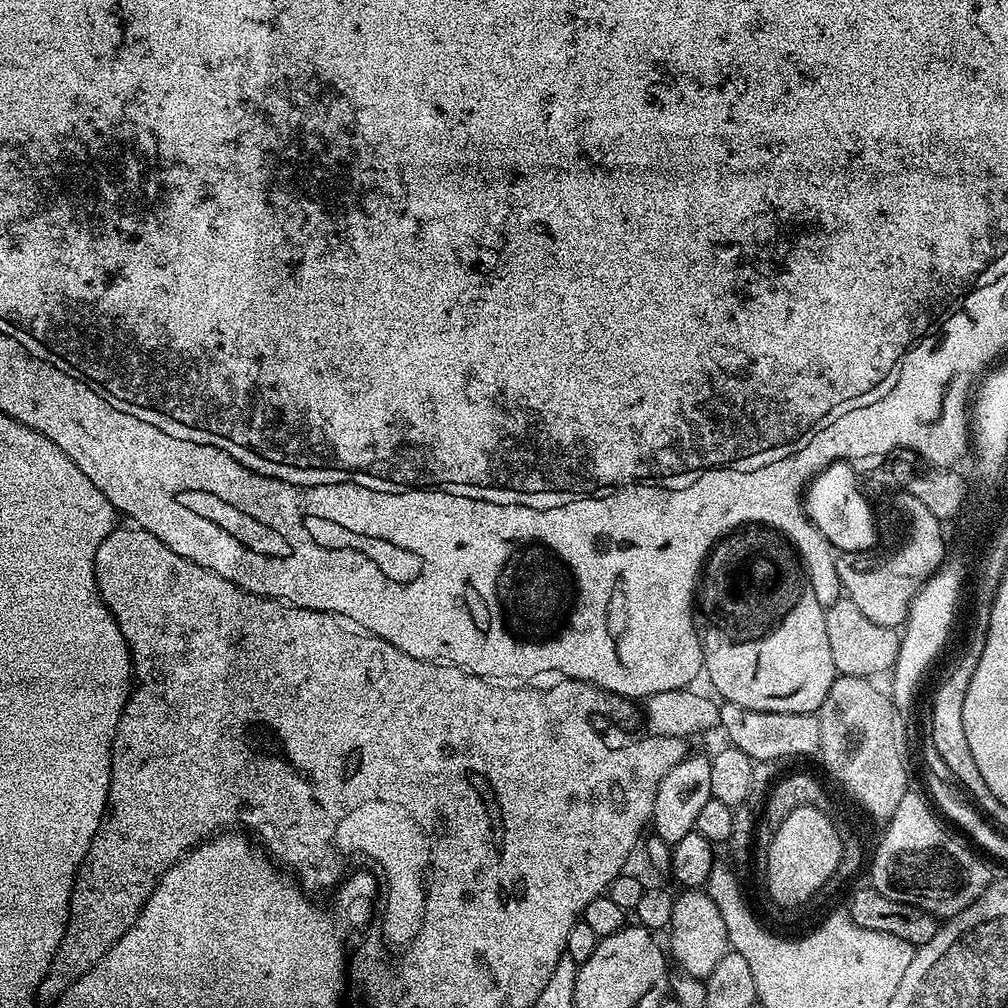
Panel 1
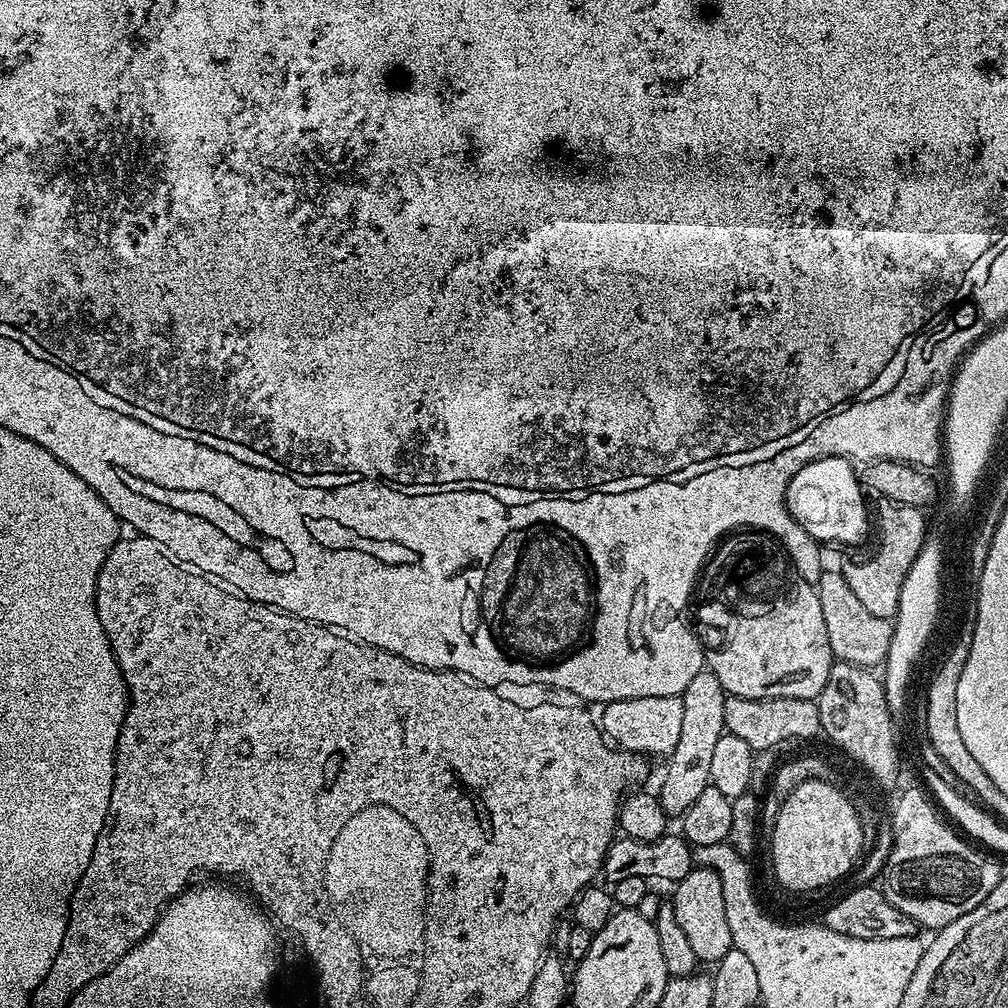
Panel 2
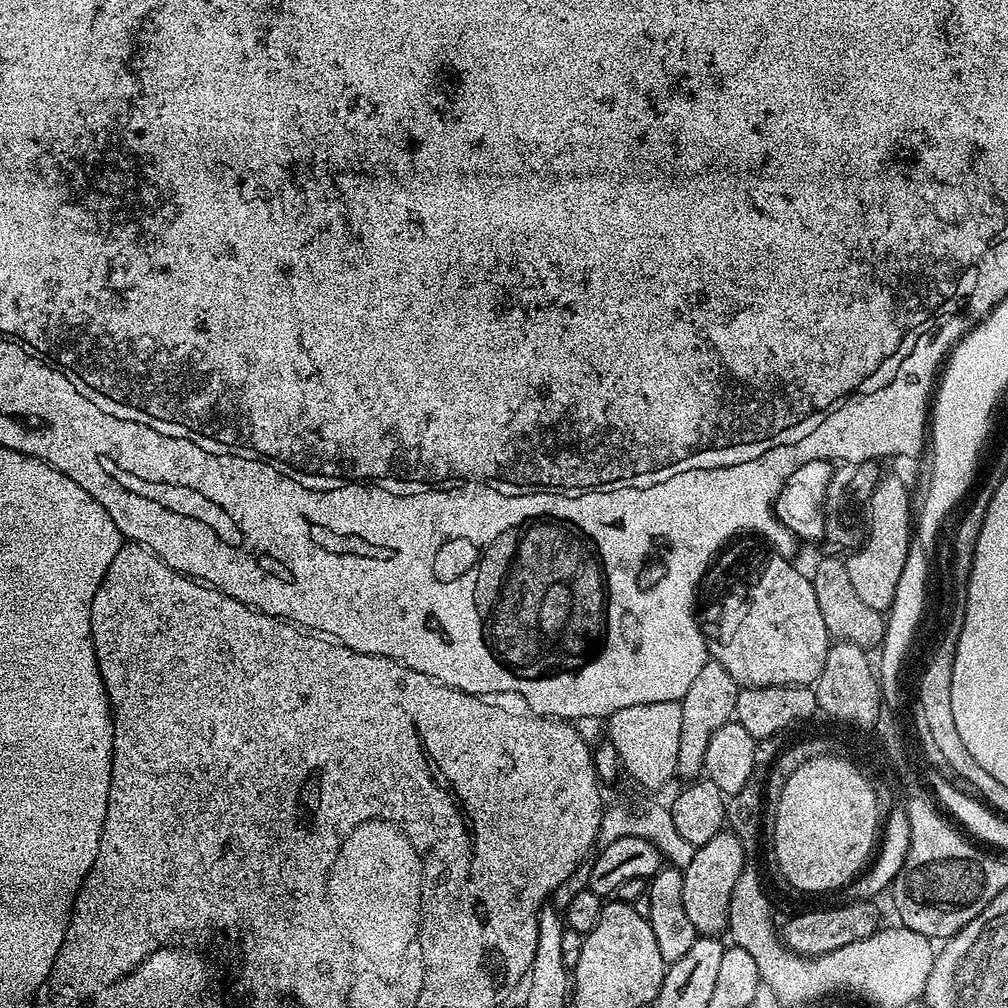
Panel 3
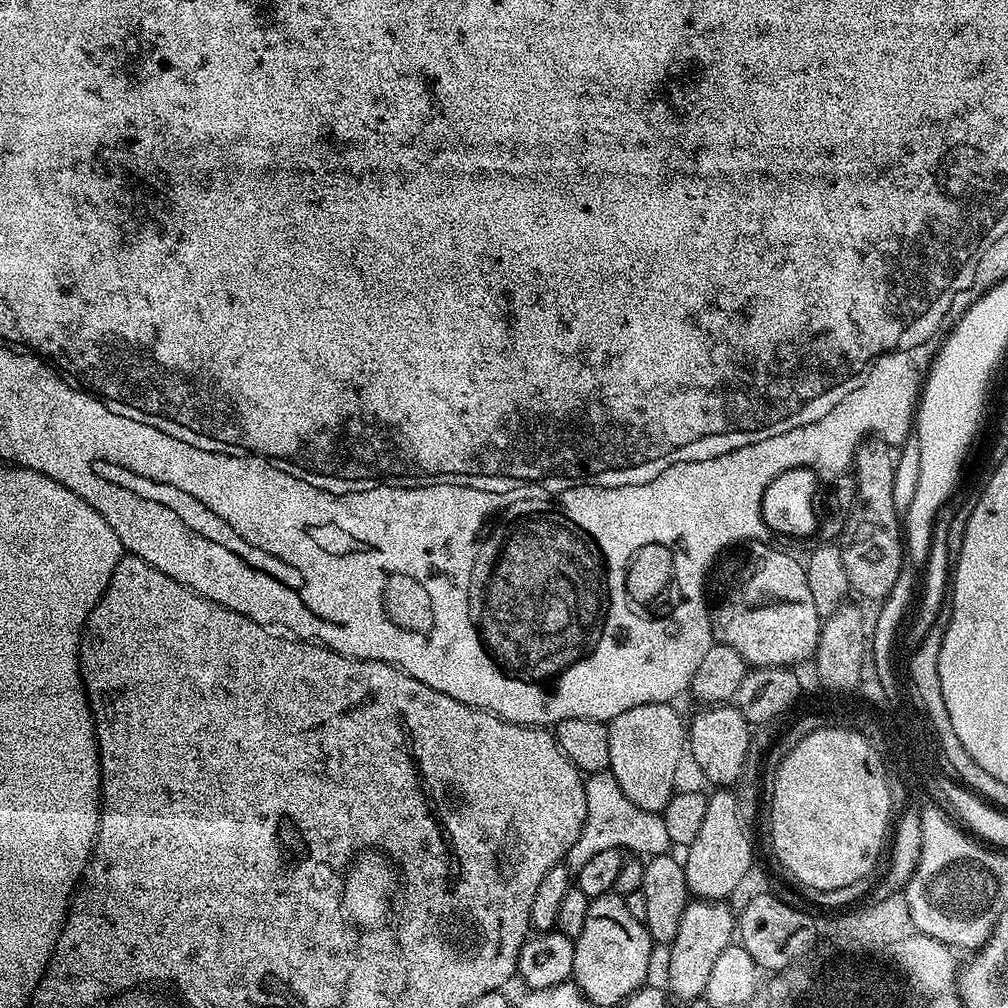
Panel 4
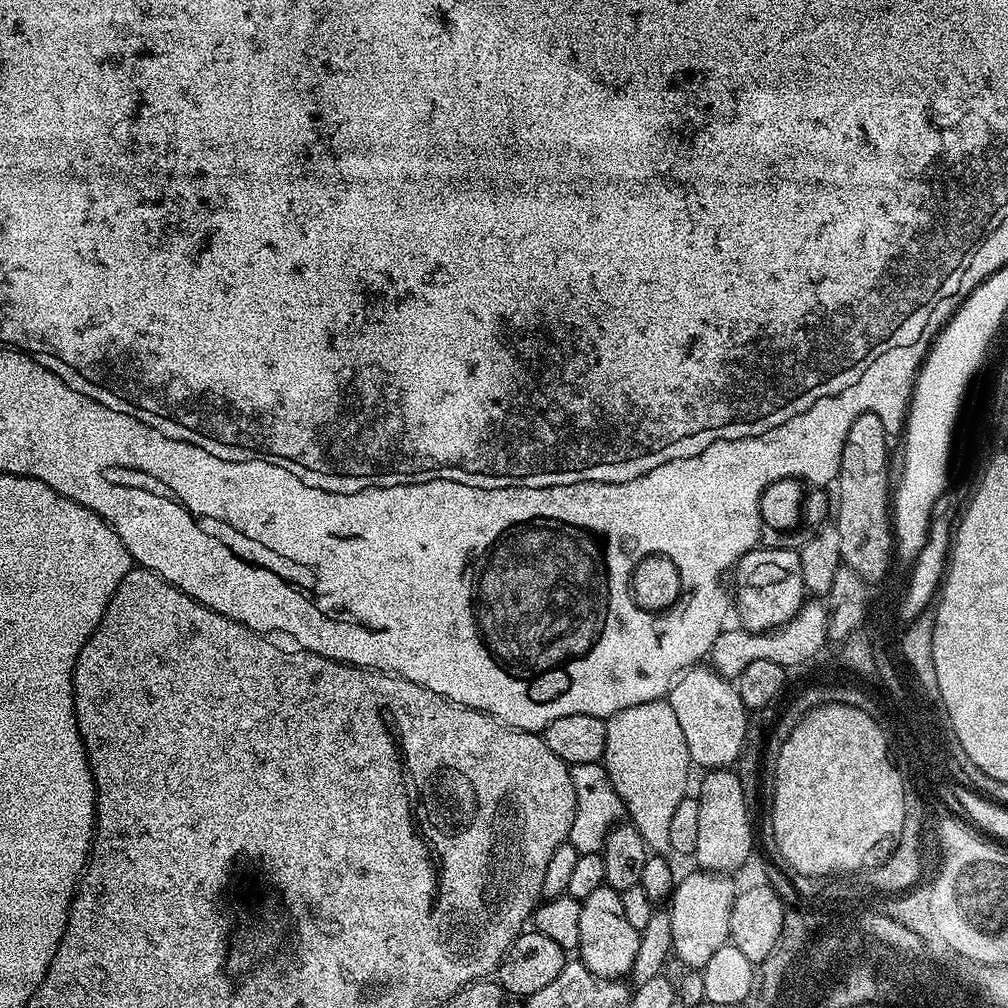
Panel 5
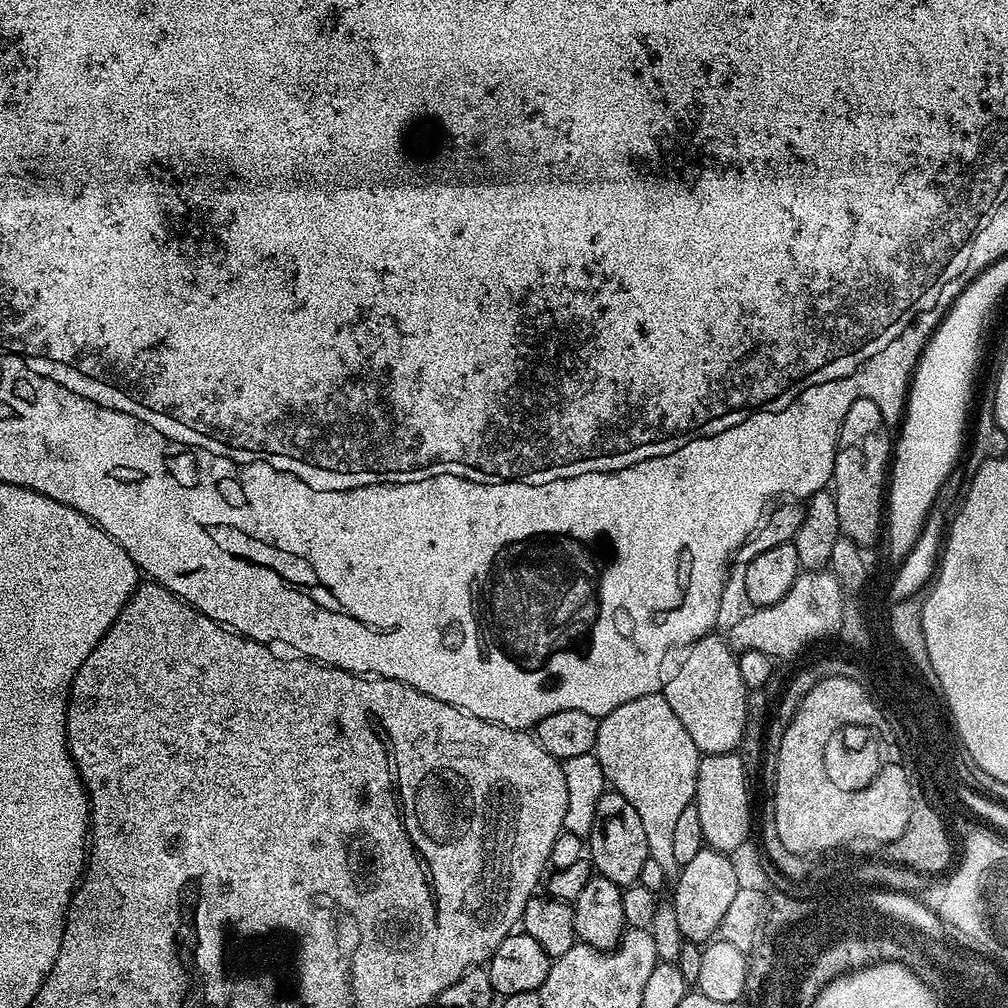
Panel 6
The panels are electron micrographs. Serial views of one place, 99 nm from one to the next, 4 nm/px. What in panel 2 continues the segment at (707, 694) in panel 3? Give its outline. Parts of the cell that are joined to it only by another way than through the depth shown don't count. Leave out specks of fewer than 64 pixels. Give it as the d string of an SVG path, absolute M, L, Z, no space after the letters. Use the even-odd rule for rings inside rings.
M707 670L694 674L690 686L682 694L682 730L678 737L678 746L666 758L668 769L664 772L664 781L658 789L660 804L669 817L679 817L695 800L702 790L710 786L710 761L714 755L714 746L718 738L726 735L724 726L724 702L726 693L722 682L714 678Z

